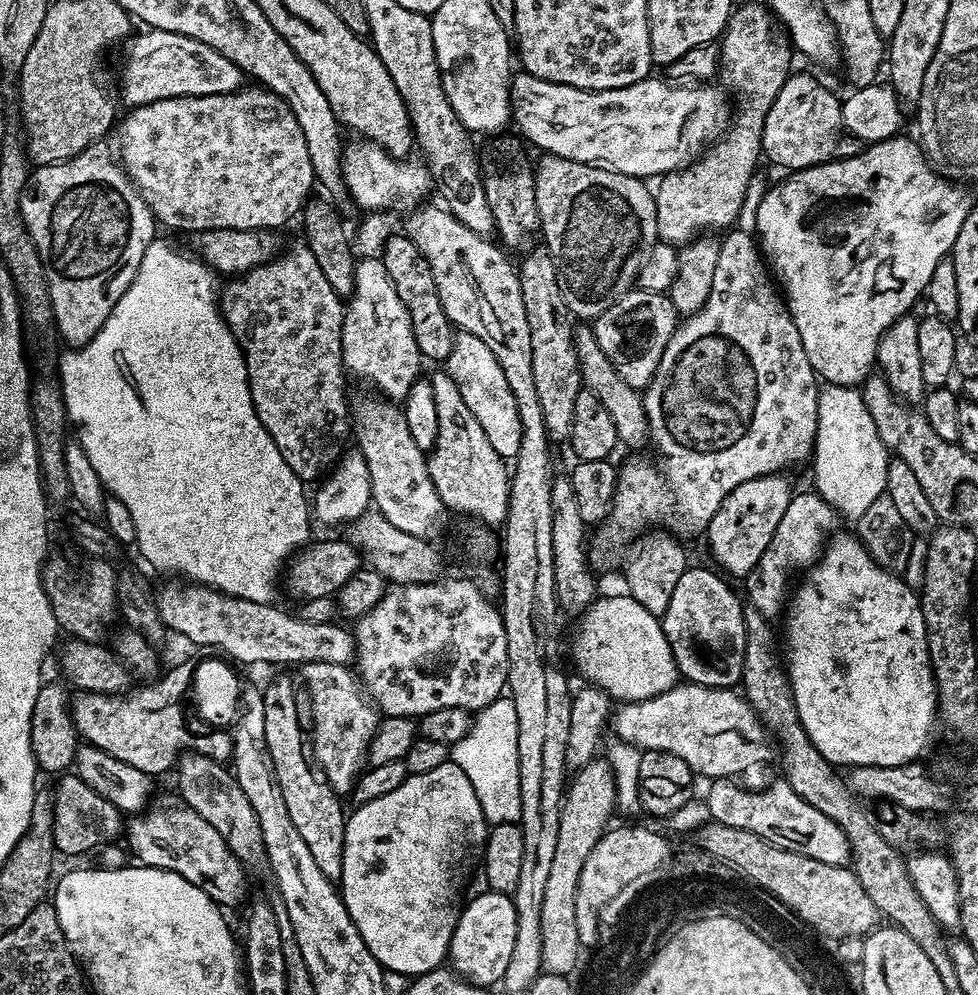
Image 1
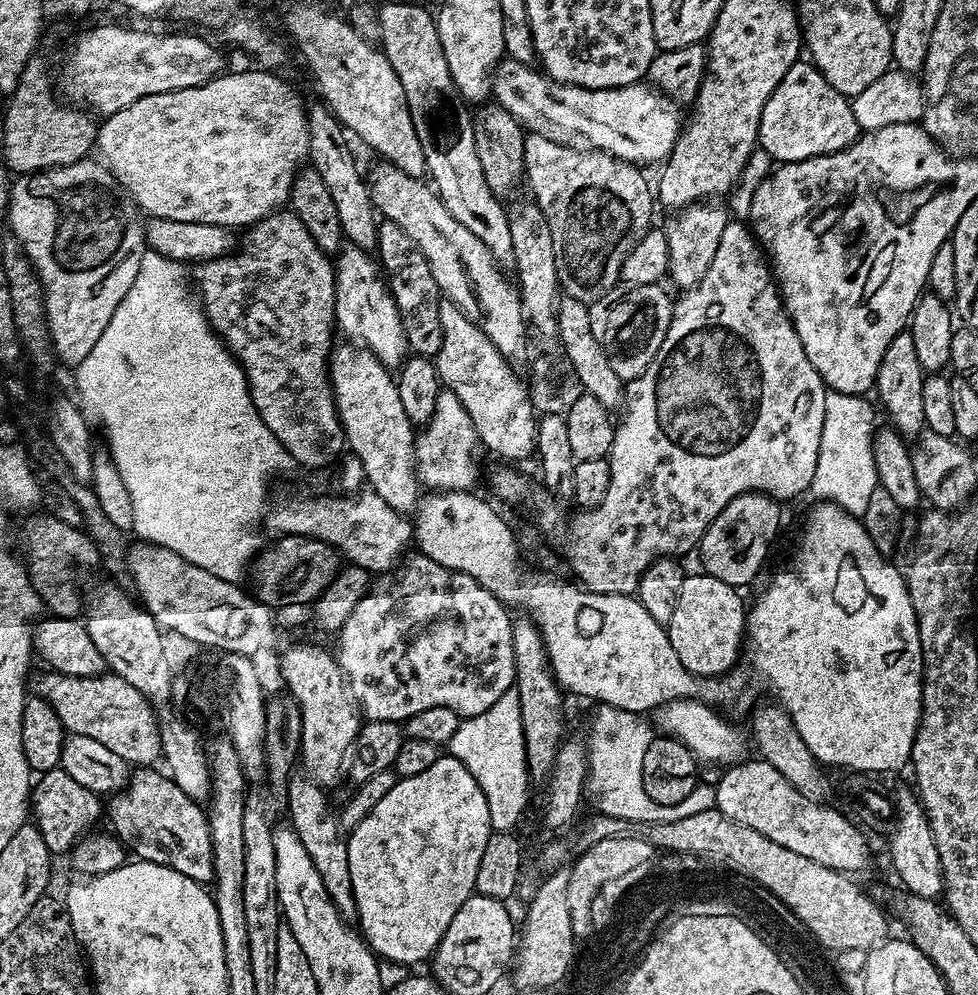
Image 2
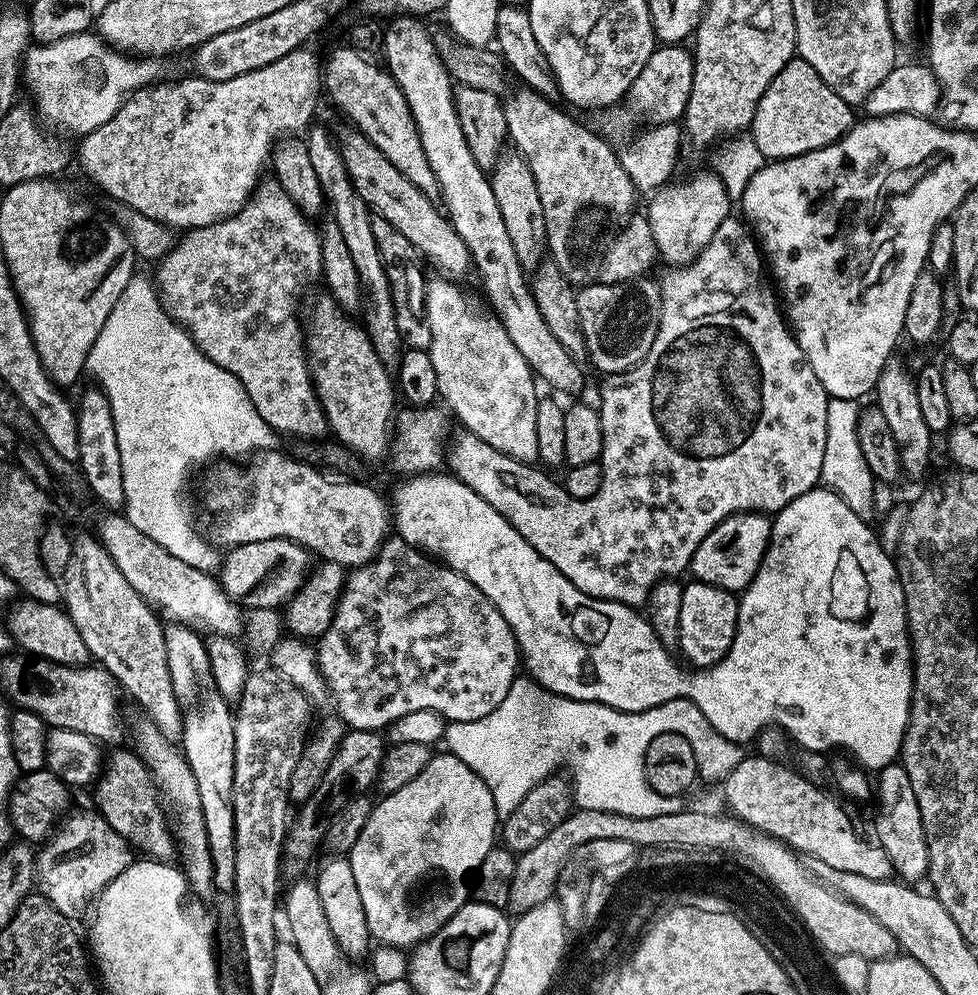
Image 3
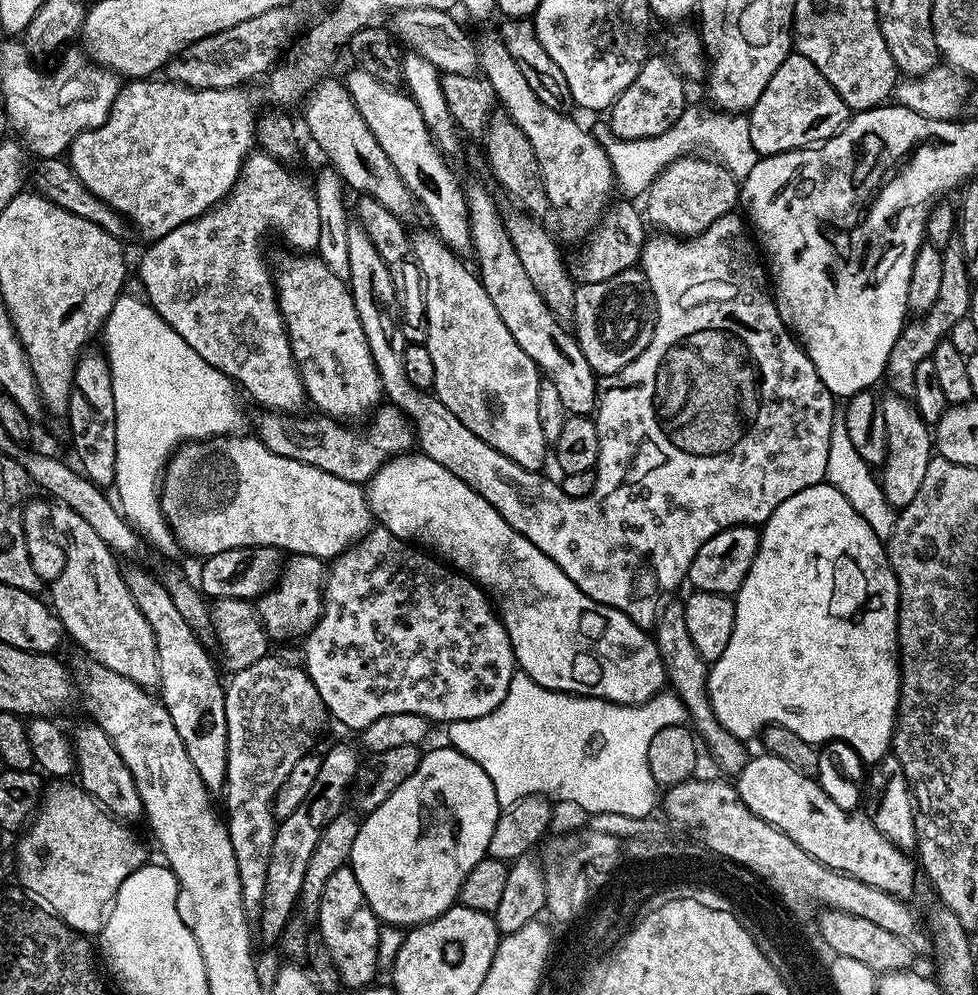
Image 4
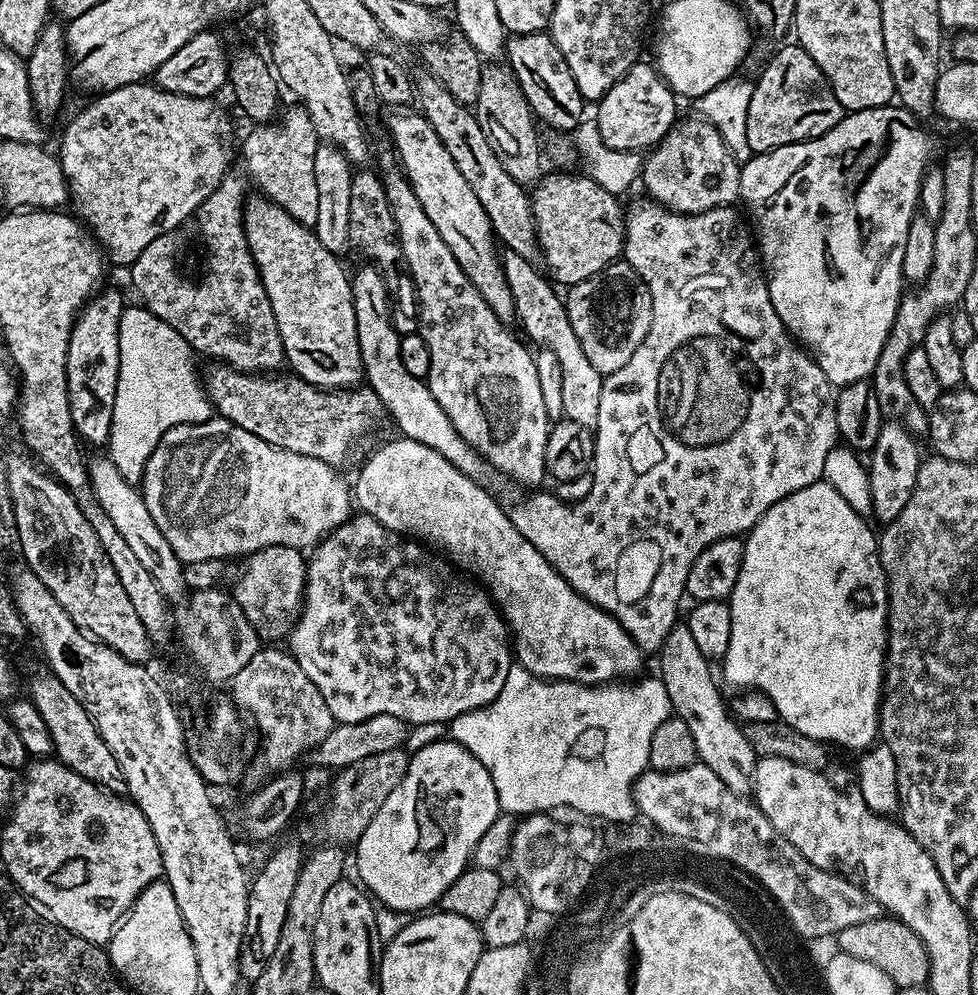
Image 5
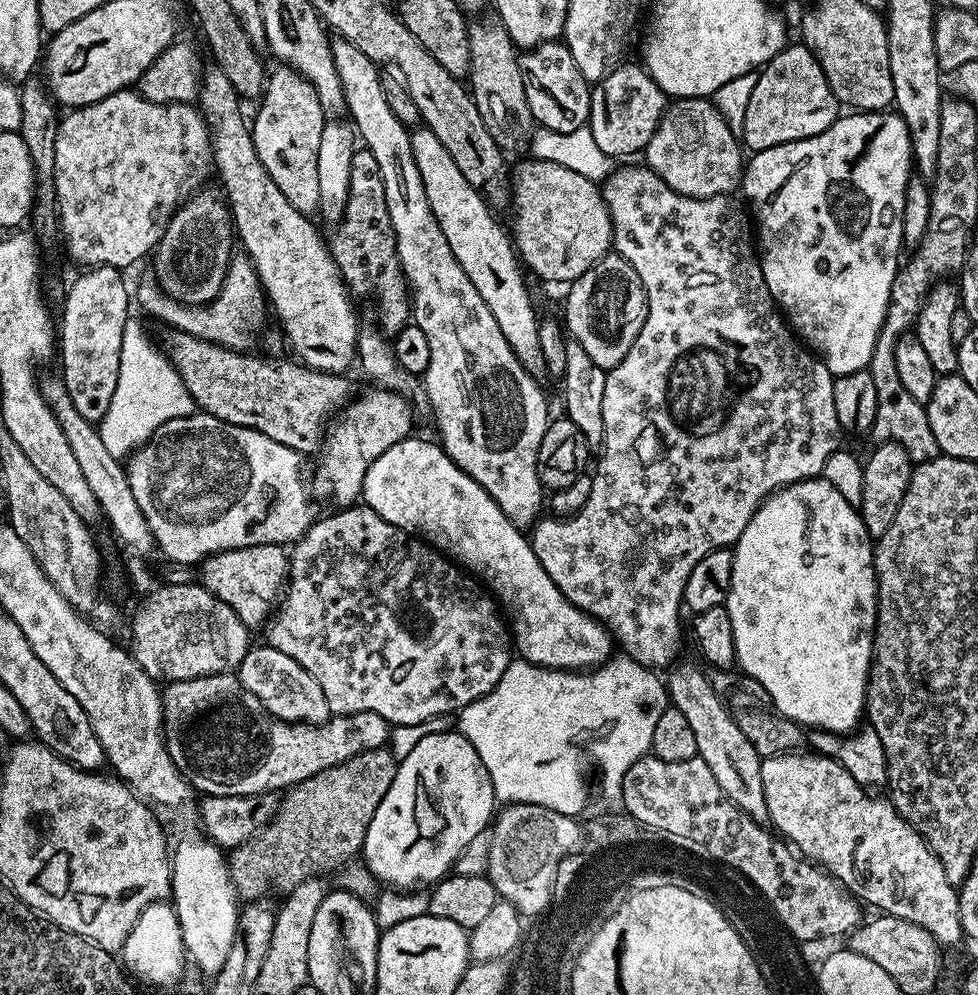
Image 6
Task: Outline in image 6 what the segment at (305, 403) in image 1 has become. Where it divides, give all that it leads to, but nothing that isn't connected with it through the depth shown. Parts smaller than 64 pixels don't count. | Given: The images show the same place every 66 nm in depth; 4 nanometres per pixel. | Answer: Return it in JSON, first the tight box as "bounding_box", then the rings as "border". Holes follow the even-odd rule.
{"bounding_box":[134,66,326,353],"border":[[[280,66],[277,69],[276,73],[273,71],[267,77],[267,84],[262,95],[264,105],[257,110],[256,117],[251,117],[250,120],[254,150],[258,150],[258,158],[262,166],[266,166],[266,174],[270,174],[270,178],[274,178],[274,186],[278,186],[282,194],[286,194],[290,206],[294,206],[299,212],[312,214],[320,207],[318,145],[322,139],[326,113],[324,107],[318,102],[318,94],[314,86],[301,72],[296,72],[287,66]],[[236,254],[228,261],[228,273],[218,290],[218,294],[208,304],[183,304],[167,296],[155,279],[148,278],[134,288],[134,300],[140,303],[142,311],[161,320],[161,325],[177,328],[199,340],[231,348],[234,352],[247,353],[248,348],[260,336],[264,320],[260,317],[260,307],[265,307],[266,297],[260,287],[256,267],[247,255]]]}

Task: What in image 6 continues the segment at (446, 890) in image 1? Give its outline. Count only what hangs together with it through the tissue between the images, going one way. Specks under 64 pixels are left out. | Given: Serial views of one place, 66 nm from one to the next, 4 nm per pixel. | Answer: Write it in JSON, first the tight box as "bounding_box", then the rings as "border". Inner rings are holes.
{"bounding_box":[363,730,497,889],"border":[[[459,730],[427,734],[396,765],[394,782],[370,818],[363,863],[389,889],[431,886],[453,871],[453,864],[474,834],[493,823],[497,808],[490,774],[466,737]]]}

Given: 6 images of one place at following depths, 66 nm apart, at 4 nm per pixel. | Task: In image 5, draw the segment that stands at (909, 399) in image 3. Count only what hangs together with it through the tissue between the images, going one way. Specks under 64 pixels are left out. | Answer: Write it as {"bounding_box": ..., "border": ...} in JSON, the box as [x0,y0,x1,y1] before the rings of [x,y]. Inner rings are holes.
{"bounding_box":[866,422,922,526],"border":[[[885,422],[880,427],[878,442],[874,442],[866,460],[866,467],[870,484],[870,502],[872,503],[871,515],[877,516],[881,520],[881,525],[887,526],[894,518],[898,518],[906,502],[910,502],[910,494],[914,494],[922,459],[920,443],[921,441],[899,422]]]}

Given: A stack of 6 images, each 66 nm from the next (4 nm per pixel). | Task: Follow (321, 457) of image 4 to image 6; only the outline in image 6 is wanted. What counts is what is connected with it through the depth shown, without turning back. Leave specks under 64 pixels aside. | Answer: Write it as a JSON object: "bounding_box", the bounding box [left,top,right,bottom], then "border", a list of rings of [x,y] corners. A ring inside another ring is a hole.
{"bounding_box":[161,327,352,453],"border":[[[165,327],[161,342],[162,351],[168,361],[178,370],[186,390],[190,390],[192,401],[197,409],[222,422],[230,422],[234,426],[246,426],[250,430],[258,430],[266,434],[266,438],[274,438],[274,442],[282,442],[282,446],[290,446],[295,452],[315,453],[324,442],[324,433],[330,421],[349,403],[352,384],[344,374],[335,372],[315,372],[295,359],[263,360],[260,356],[234,352],[231,348],[223,348],[205,340],[194,338],[177,328]]]}

